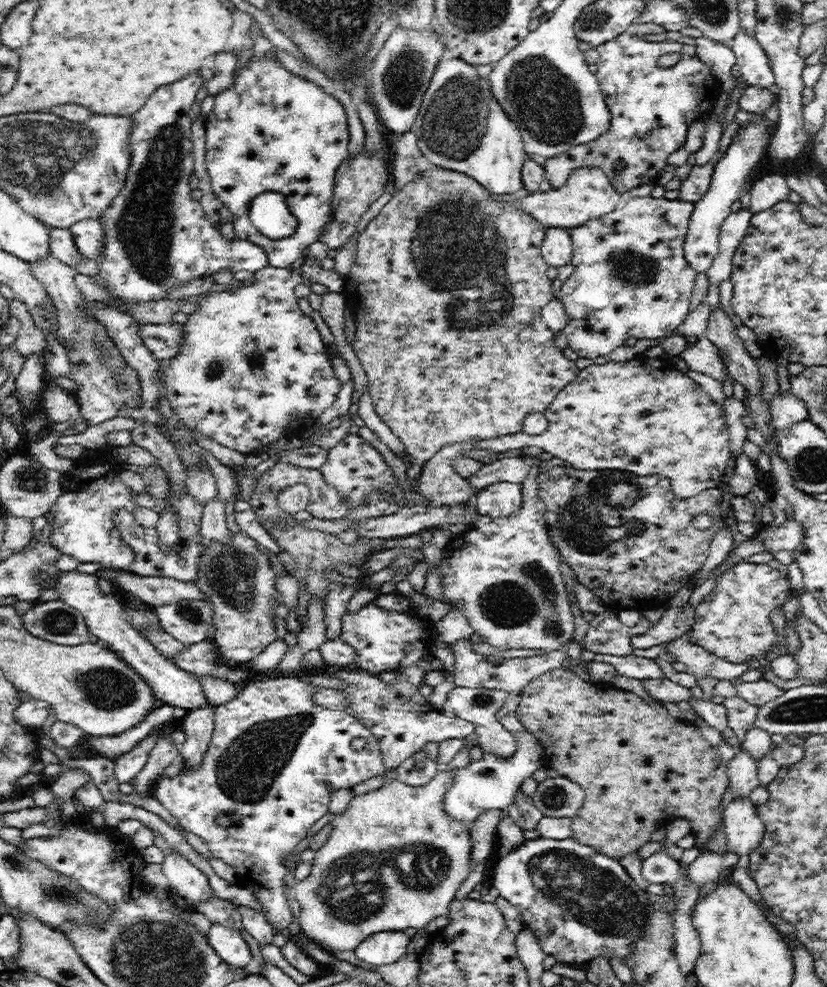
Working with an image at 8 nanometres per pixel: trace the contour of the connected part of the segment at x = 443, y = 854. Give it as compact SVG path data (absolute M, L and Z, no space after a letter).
M474 735L463 740L452 760L424 786L411 787L395 779L377 790L354 795L346 810L338 814L329 812L328 840L315 852L310 875L292 891L292 904L302 932L332 953L340 950L355 952L376 933L424 929L432 920L448 913L450 902L473 870L474 862L471 830L461 818L446 810L445 798L454 786L457 774L473 763L470 754L474 746L478 746Z

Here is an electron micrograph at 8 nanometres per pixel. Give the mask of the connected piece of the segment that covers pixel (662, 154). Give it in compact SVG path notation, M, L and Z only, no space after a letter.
M631 29L597 48L599 59L595 64L598 67L595 76L611 110L612 124L597 141L575 146L547 162L545 178L551 183L552 189L566 184L568 177L577 168L584 166L600 167L612 181L613 187L622 195L641 184L656 183L658 172L666 168L670 154L678 152L684 146L690 124L709 116L724 90L723 84L712 75L712 70L698 56L682 54L681 59L672 68L664 69L657 66L656 60L662 54L681 52L682 47L682 43L672 40L651 42L638 36L638 33Z

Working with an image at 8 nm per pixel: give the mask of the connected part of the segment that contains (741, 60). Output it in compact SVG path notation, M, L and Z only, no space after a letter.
M739 30L731 46L736 66L747 84L770 88L776 81L769 56L761 44Z

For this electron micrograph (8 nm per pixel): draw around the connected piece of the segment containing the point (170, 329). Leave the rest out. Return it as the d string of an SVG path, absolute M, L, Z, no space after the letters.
M138 323L136 331L138 331L146 350L159 361L168 360L178 352L178 346L182 340L180 323Z

